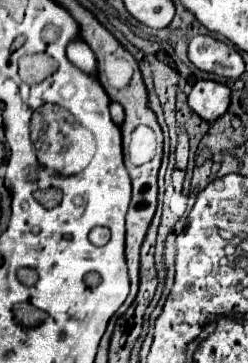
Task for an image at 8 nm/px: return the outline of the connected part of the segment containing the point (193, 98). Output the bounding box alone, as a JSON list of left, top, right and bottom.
[188,80,230,122]

